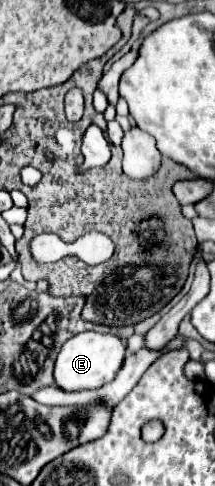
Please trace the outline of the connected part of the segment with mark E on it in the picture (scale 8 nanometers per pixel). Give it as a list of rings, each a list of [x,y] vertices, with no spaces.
[[[83,331],[71,337],[55,363],[55,385],[65,391],[81,391],[81,389],[99,389],[105,383],[113,381],[119,373],[123,359],[125,359],[127,345],[123,339],[111,333],[97,333],[97,331]]]

